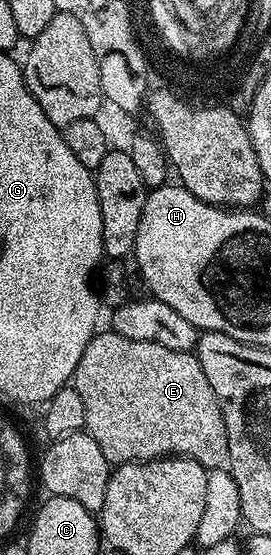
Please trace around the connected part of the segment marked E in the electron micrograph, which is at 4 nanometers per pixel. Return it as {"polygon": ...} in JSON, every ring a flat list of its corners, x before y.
{"polygon":[[98,331,93,334,91,343,87,343,87,351,83,351,83,359,79,359,75,367,71,384,75,391,79,391,79,396,83,399,83,408,87,415,84,432,89,433,91,439,95,439,95,443,99,443,99,451,103,451,110,466,126,465,132,461,155,461,159,457,172,456,190,457,207,470,220,469,228,462,227,427,223,423,223,411,219,407,219,399,215,399,215,391,211,391,211,383,207,383,207,375,203,375,203,367,199,367,196,352,171,351,171,347,163,347,163,343,127,339,112,331,106,331,106,333]]}

